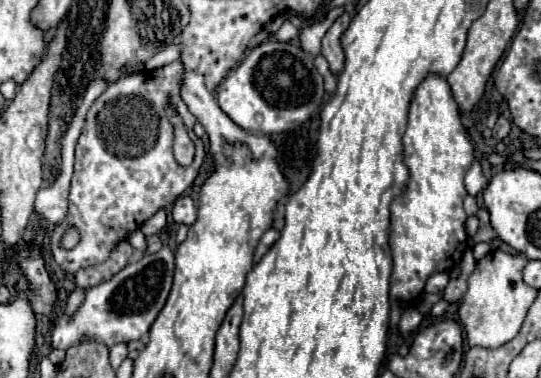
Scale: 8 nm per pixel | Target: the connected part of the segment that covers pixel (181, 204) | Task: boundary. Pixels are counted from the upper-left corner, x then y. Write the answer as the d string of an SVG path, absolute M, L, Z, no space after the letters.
M180 196L176 202L174 202L174 208L172 208L172 216L178 224L186 224L190 226L194 220L196 220L196 204L190 196Z

